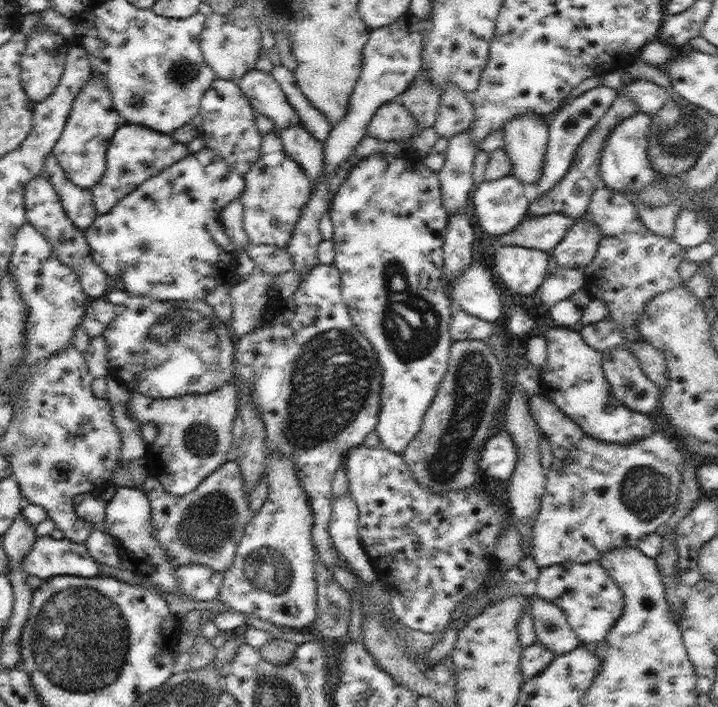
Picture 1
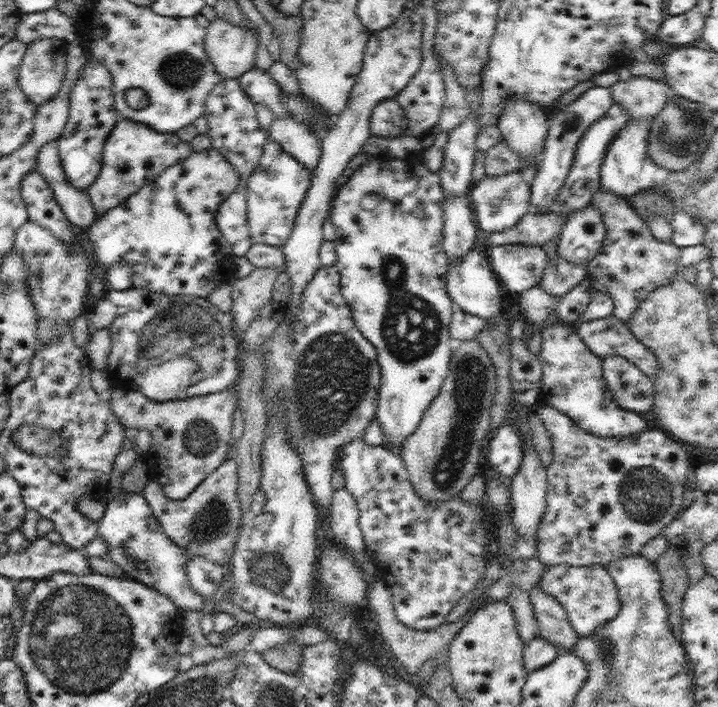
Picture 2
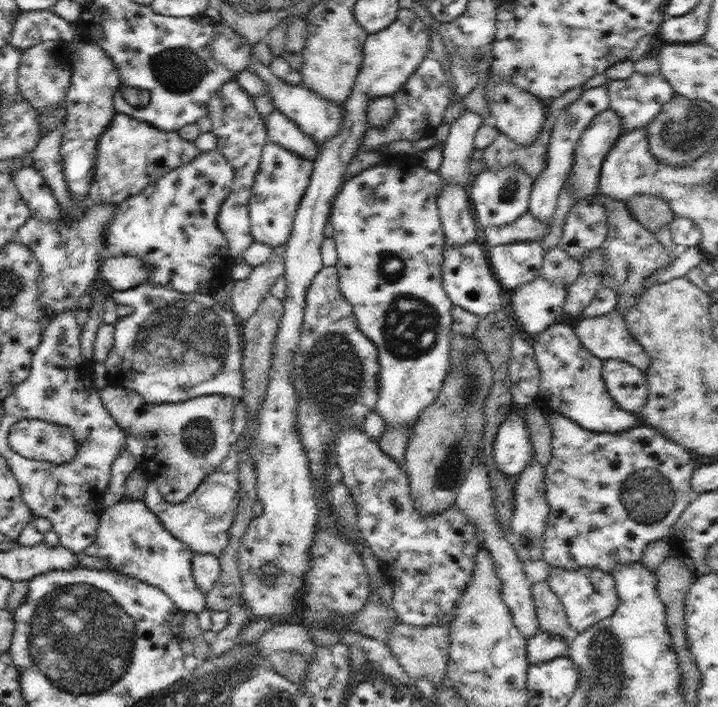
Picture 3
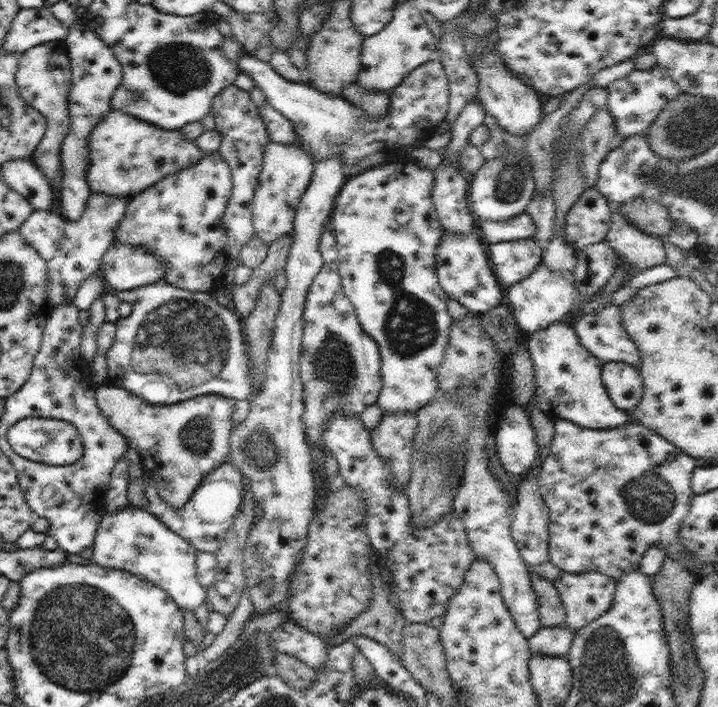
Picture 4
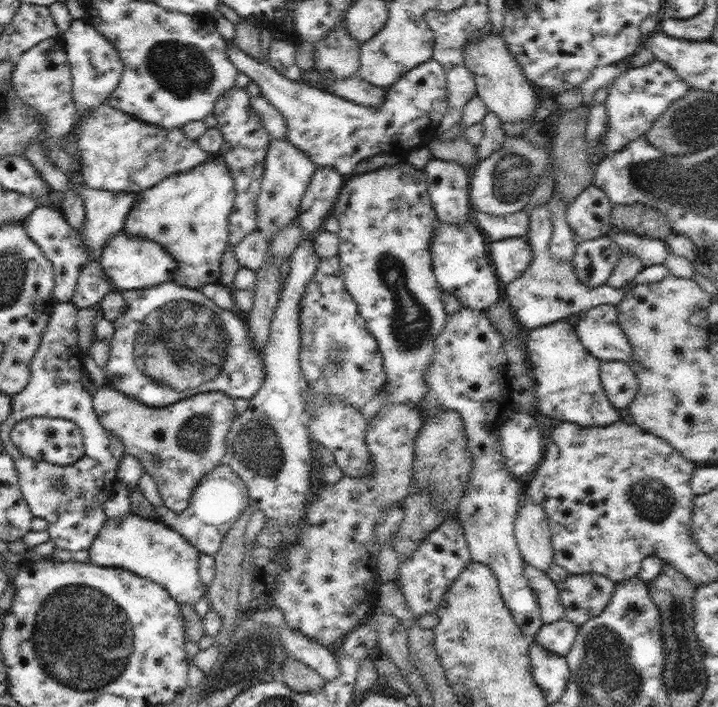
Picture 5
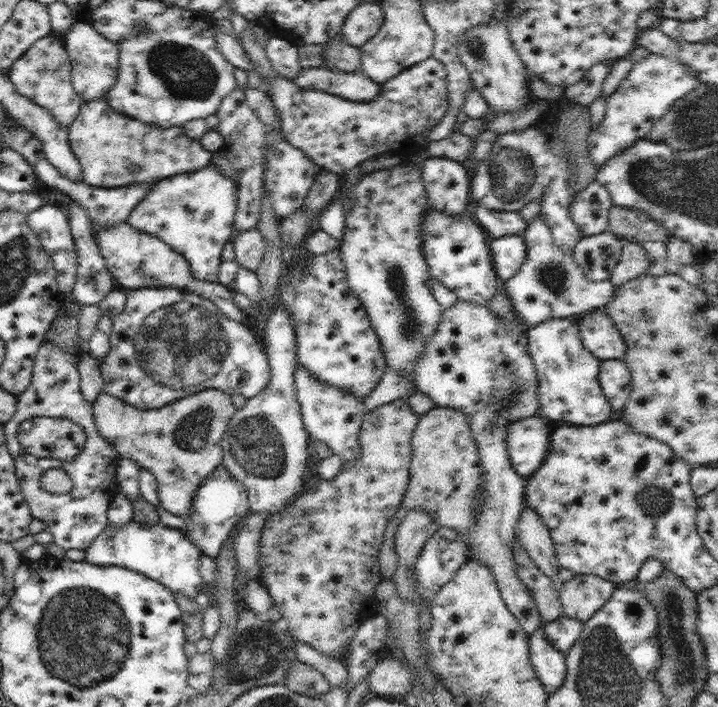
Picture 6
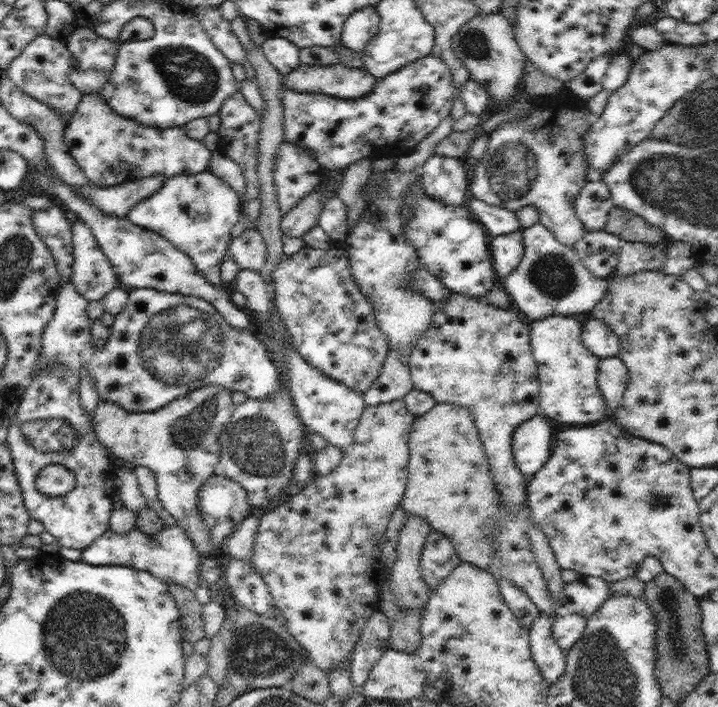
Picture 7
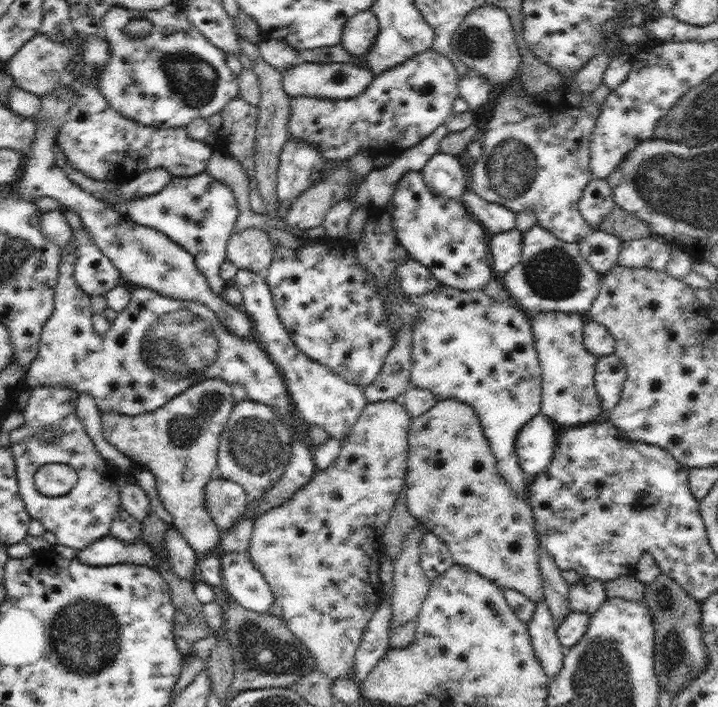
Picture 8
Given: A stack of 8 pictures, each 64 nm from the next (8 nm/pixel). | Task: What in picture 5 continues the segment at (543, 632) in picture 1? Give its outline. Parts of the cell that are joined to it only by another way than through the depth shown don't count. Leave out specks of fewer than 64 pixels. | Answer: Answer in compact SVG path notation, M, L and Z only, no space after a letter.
M523 562L523 570L534 594L539 602L543 624L559 621L565 618L565 610L556 583L544 571L533 568Z

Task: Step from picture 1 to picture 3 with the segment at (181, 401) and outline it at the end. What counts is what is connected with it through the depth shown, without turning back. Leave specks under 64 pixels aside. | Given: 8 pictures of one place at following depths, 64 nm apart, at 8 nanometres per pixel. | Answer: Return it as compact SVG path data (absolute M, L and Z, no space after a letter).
M110 384L99 390L102 404L125 434L139 437L145 445L142 465L151 480L155 481L160 495L171 504L185 502L204 477L222 465L233 448L234 406L238 400L232 396L214 395L194 397L180 402L146 403L143 396L124 387Z

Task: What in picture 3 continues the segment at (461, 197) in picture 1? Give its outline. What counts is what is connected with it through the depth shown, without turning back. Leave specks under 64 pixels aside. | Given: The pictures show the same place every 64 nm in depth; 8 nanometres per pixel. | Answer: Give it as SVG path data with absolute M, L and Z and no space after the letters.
M464 104L462 115L454 119L450 125L447 141L443 144L443 161L438 170L443 183L466 185L467 176L464 172L470 171L470 155L474 152L474 139L480 126L486 123L478 112L468 110Z

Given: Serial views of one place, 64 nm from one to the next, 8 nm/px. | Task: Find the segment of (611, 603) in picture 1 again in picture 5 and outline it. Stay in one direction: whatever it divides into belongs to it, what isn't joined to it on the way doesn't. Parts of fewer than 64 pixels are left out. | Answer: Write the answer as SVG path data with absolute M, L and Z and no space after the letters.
M570 574L570 578L557 582L556 586L565 610L565 618L580 626L606 608L614 595L616 582L602 574Z

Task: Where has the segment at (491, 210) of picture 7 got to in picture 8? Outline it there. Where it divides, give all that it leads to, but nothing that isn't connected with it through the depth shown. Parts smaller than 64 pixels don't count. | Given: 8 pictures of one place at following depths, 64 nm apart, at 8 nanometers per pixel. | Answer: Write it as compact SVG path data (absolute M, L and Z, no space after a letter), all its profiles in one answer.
M466 189L460 201L489 235L515 228L516 213L505 206L484 200L472 189Z

